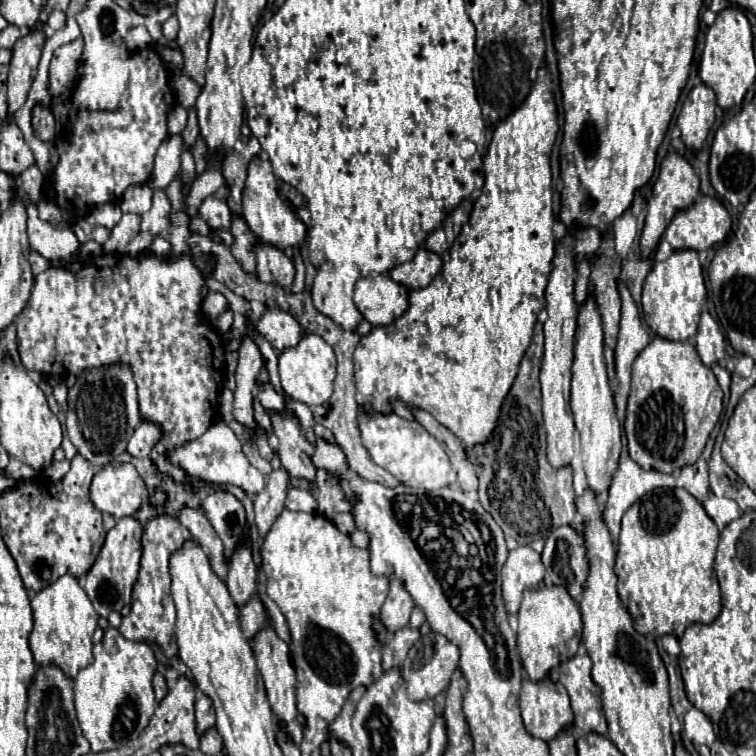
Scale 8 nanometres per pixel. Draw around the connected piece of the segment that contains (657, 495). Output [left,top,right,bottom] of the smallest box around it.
[616,488,722,638]

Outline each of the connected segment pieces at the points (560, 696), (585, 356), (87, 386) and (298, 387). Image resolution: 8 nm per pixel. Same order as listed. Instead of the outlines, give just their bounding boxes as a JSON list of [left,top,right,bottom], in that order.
[[520,674,574,742],[570,296,622,494],[66,362,142,468],[278,332,336,406]]

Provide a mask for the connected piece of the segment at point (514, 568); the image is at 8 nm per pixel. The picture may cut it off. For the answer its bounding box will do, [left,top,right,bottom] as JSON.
[502,544,544,614]

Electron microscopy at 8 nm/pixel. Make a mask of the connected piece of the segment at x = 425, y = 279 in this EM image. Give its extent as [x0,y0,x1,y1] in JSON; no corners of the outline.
[388,248,442,290]

